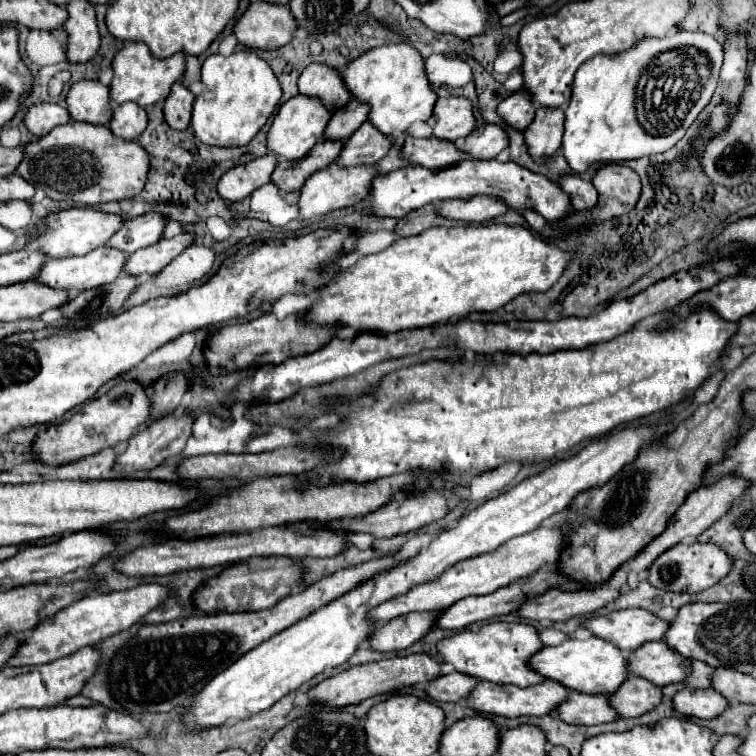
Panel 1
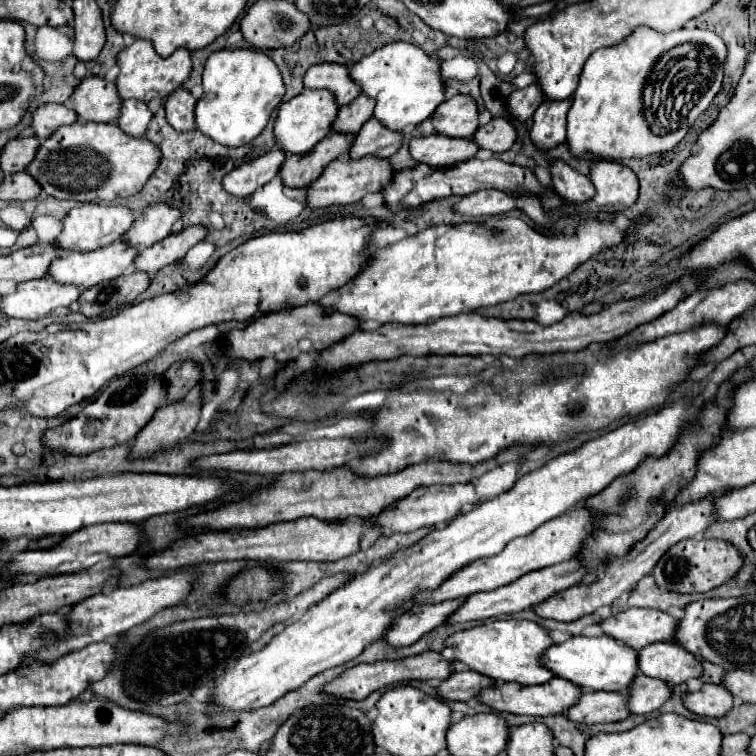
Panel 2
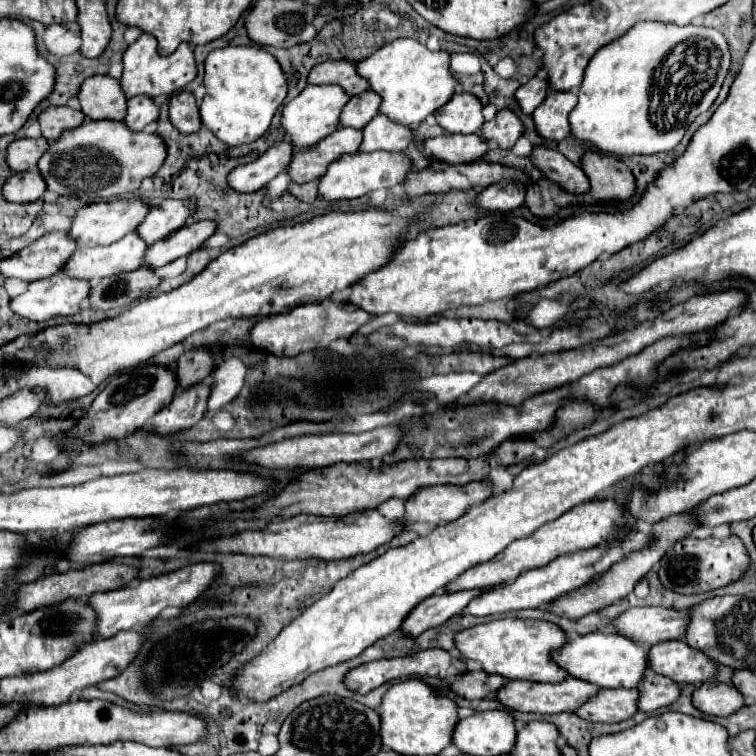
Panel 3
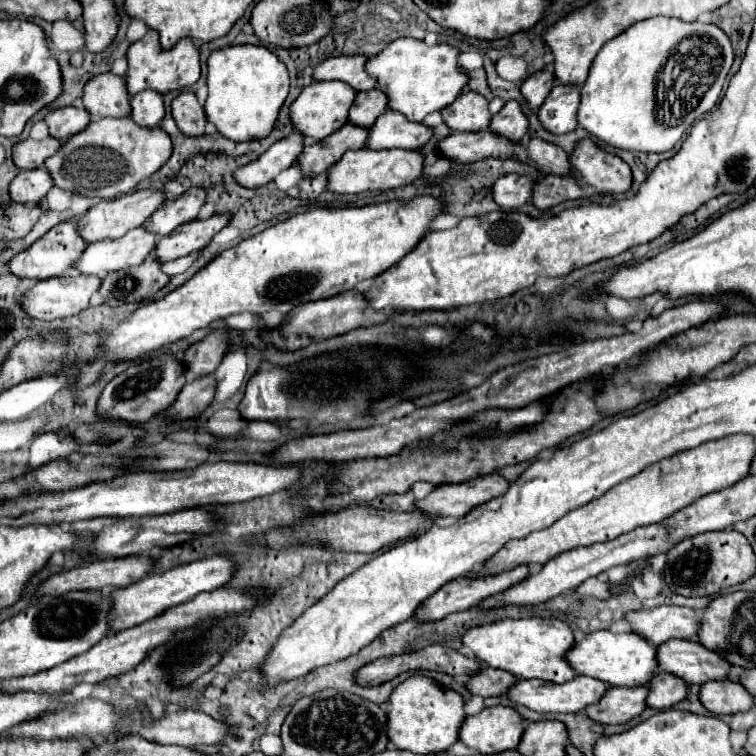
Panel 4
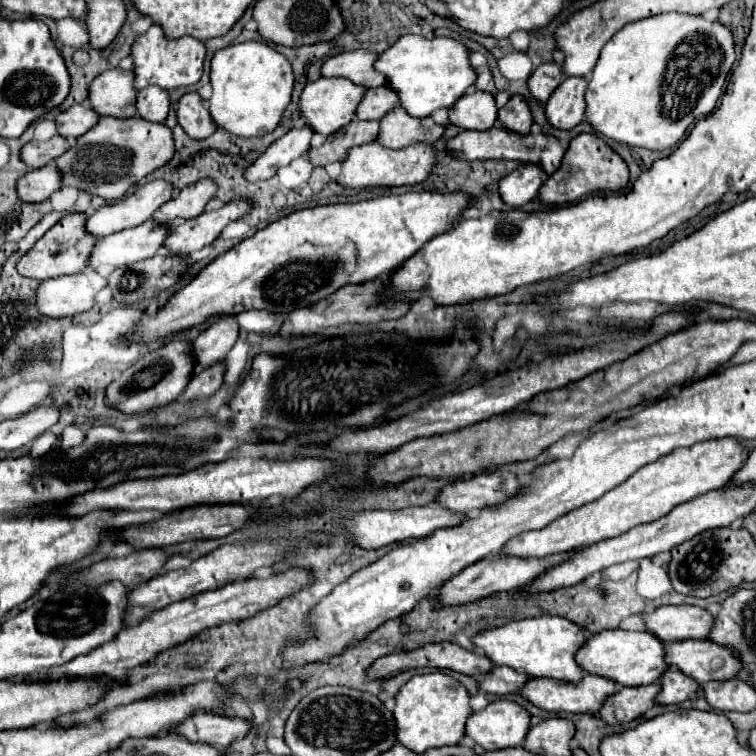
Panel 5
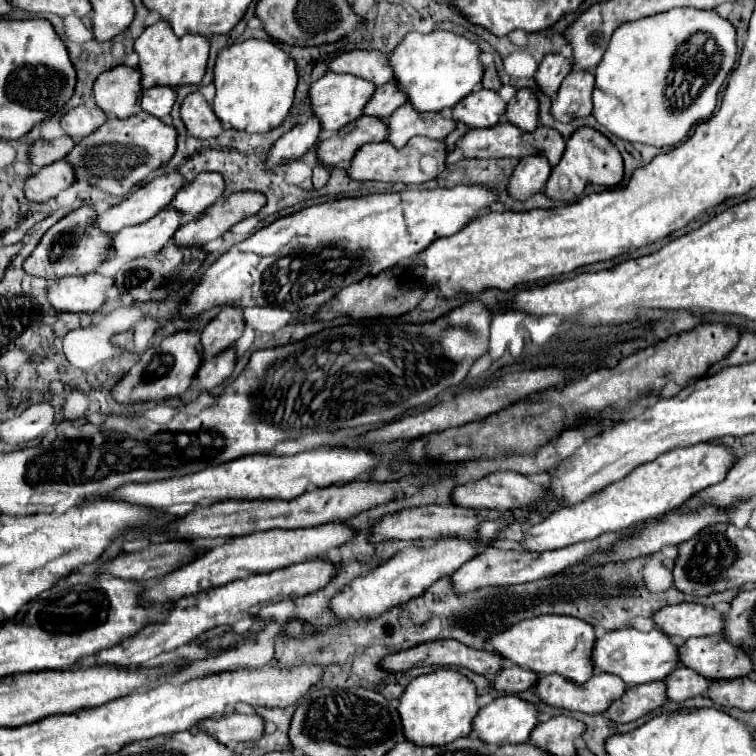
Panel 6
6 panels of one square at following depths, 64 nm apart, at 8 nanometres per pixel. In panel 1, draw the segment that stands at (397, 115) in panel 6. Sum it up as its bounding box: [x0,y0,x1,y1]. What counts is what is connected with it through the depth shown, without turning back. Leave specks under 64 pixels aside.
[336,122,392,166]

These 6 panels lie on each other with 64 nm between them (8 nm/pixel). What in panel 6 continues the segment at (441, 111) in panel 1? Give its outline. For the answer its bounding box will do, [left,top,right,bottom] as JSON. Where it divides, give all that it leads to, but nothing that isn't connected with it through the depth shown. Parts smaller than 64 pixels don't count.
[452,88,506,128]

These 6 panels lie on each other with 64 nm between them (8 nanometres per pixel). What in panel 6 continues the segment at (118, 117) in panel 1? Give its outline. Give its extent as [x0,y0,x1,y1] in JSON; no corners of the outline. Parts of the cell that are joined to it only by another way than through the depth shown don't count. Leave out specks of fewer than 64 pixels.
[142,88,176,118]

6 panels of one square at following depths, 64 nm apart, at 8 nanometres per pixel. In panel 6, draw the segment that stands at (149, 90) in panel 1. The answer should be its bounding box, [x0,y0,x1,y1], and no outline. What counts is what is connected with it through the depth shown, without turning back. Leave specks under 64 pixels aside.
[134,20,210,88]

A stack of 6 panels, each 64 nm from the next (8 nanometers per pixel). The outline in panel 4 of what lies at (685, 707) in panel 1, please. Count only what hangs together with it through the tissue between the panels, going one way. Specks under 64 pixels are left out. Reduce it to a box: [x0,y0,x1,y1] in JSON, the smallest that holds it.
[700,680,754,716]

